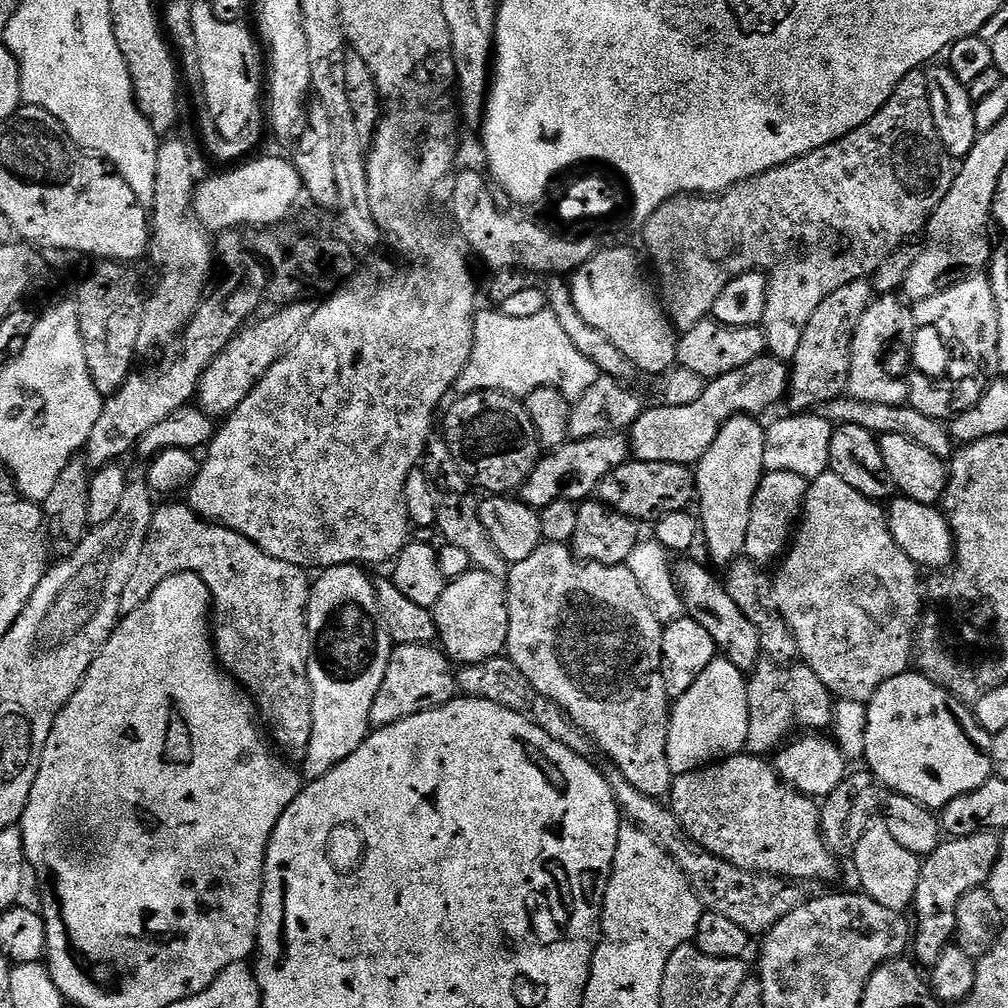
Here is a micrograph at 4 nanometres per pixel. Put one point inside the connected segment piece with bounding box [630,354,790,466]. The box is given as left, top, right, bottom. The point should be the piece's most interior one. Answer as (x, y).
(682, 434)

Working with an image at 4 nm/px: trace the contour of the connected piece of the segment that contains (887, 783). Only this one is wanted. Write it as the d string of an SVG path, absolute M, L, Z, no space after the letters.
M909 670L882 682L867 705L866 750L862 760L868 763L867 771L889 793L914 798L922 806L939 810L954 802L954 798L970 794L970 790L978 790L978 786L993 779L993 733L982 730L975 711L955 691L943 688L923 672Z

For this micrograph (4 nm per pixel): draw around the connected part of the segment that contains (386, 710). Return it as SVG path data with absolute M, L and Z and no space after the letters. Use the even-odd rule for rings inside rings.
M430 644L395 645L386 666L386 678L382 678L382 686L378 686L378 694L374 697L374 706L370 706L371 727L385 728L394 722L402 722L402 718L449 704L458 696L456 674L453 661L439 647Z

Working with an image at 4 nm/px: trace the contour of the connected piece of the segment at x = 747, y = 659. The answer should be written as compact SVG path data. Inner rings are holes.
M684 558L678 564L678 583L680 585L680 595L684 598L684 606L687 615L694 622L706 626L710 638L714 638L719 655L745 674L755 672L756 665L761 663L762 653L758 642L758 630L754 630L754 625L750 623L750 618L738 610L738 605L734 603L734 598L730 598L725 581L720 580L711 572L713 569L707 563L699 564L696 560Z

